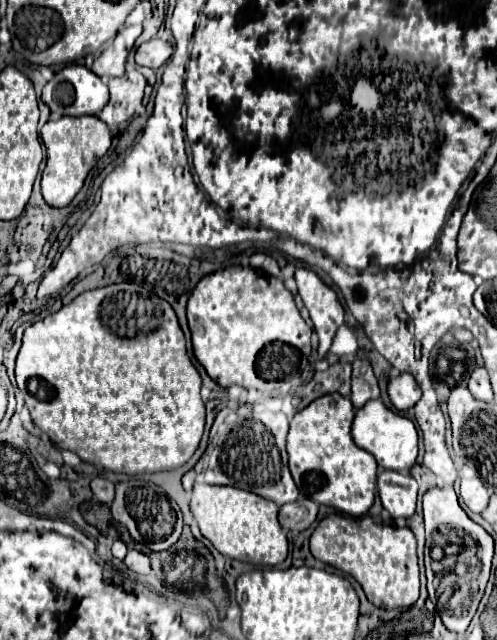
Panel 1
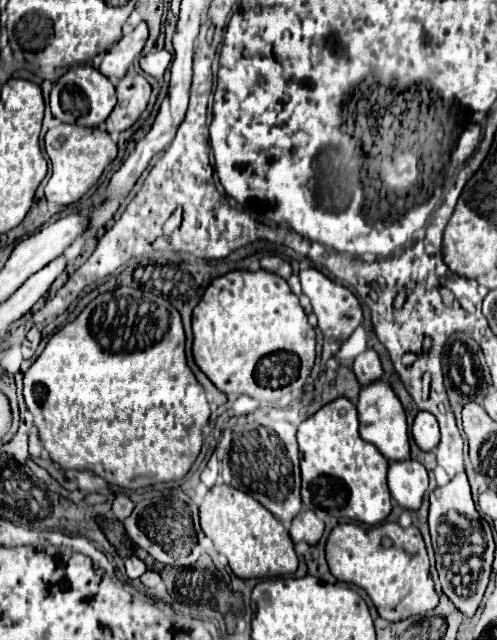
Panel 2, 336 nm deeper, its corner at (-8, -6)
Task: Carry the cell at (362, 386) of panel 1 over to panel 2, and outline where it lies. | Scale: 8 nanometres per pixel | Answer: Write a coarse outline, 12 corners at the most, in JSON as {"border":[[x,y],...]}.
{"border":[[374,349],[354,359],[360,385],[382,377],[382,365]]}

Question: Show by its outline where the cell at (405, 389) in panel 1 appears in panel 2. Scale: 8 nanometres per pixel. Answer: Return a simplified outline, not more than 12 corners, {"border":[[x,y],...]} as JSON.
{"border":[[420,411],[412,437],[422,451],[434,451],[440,443],[436,417]]}

